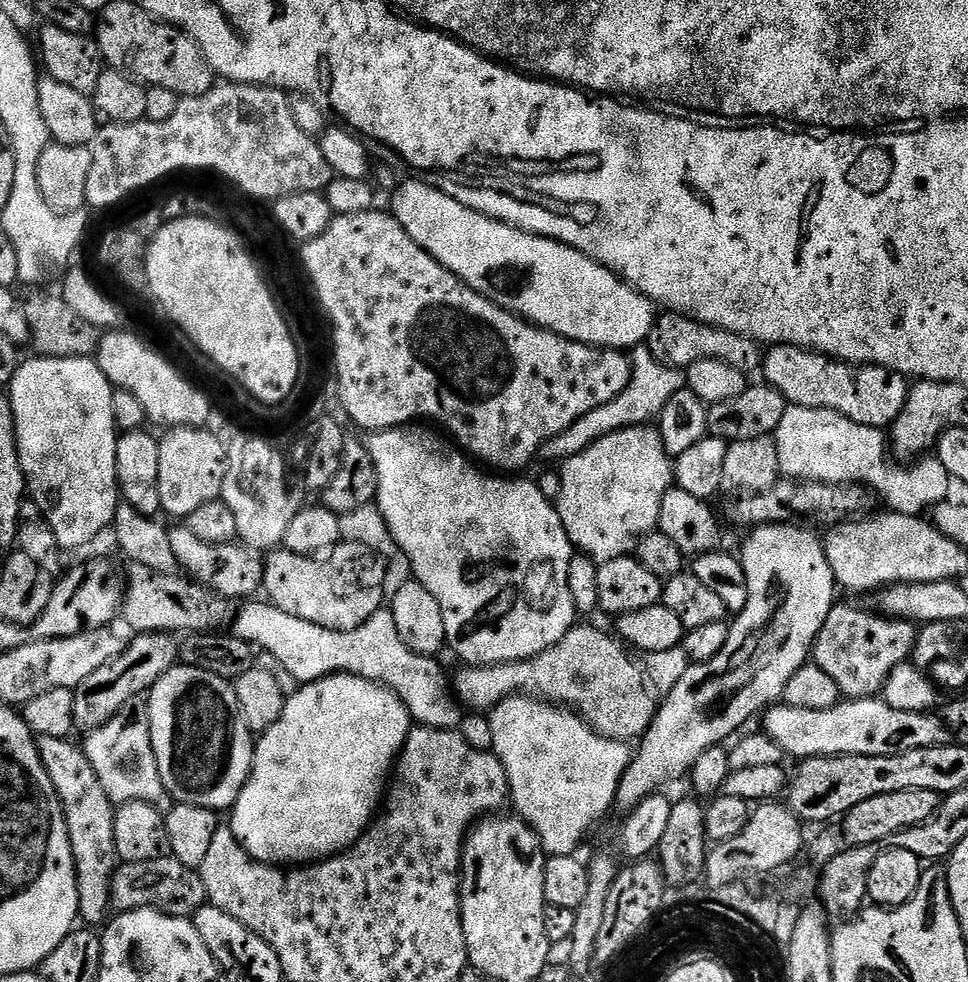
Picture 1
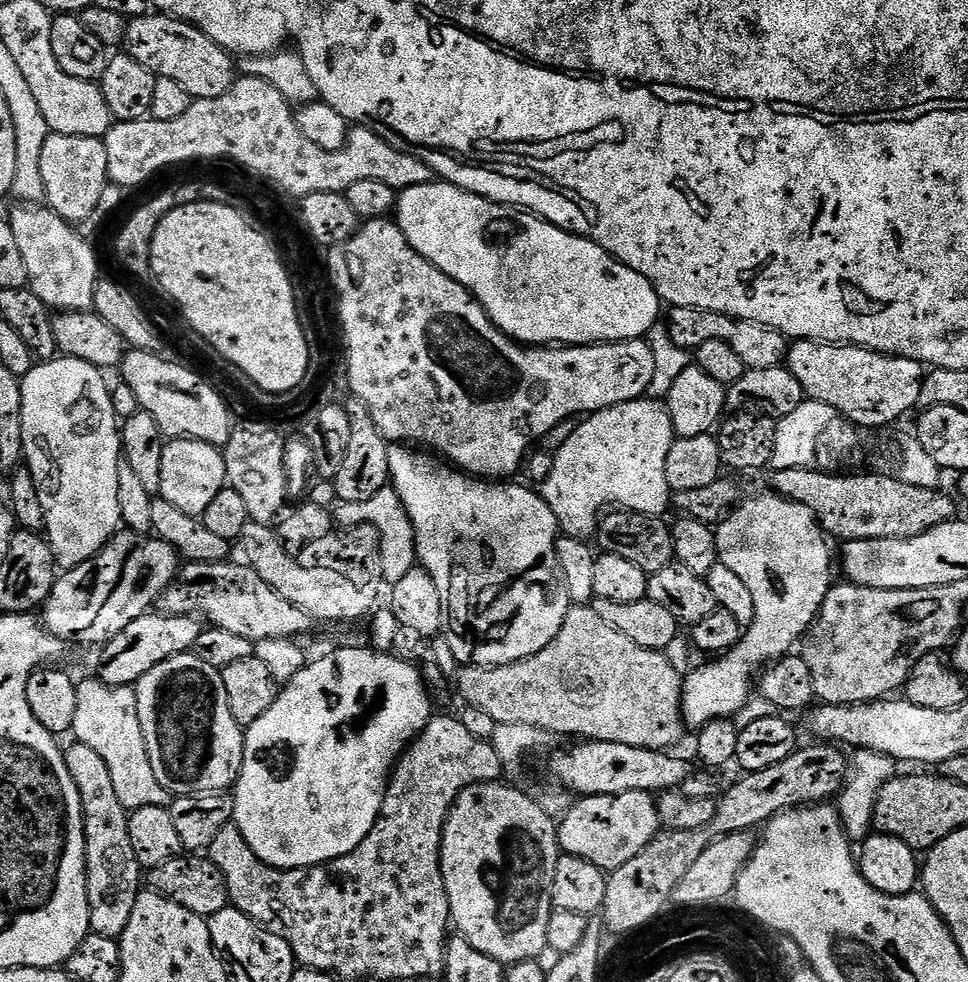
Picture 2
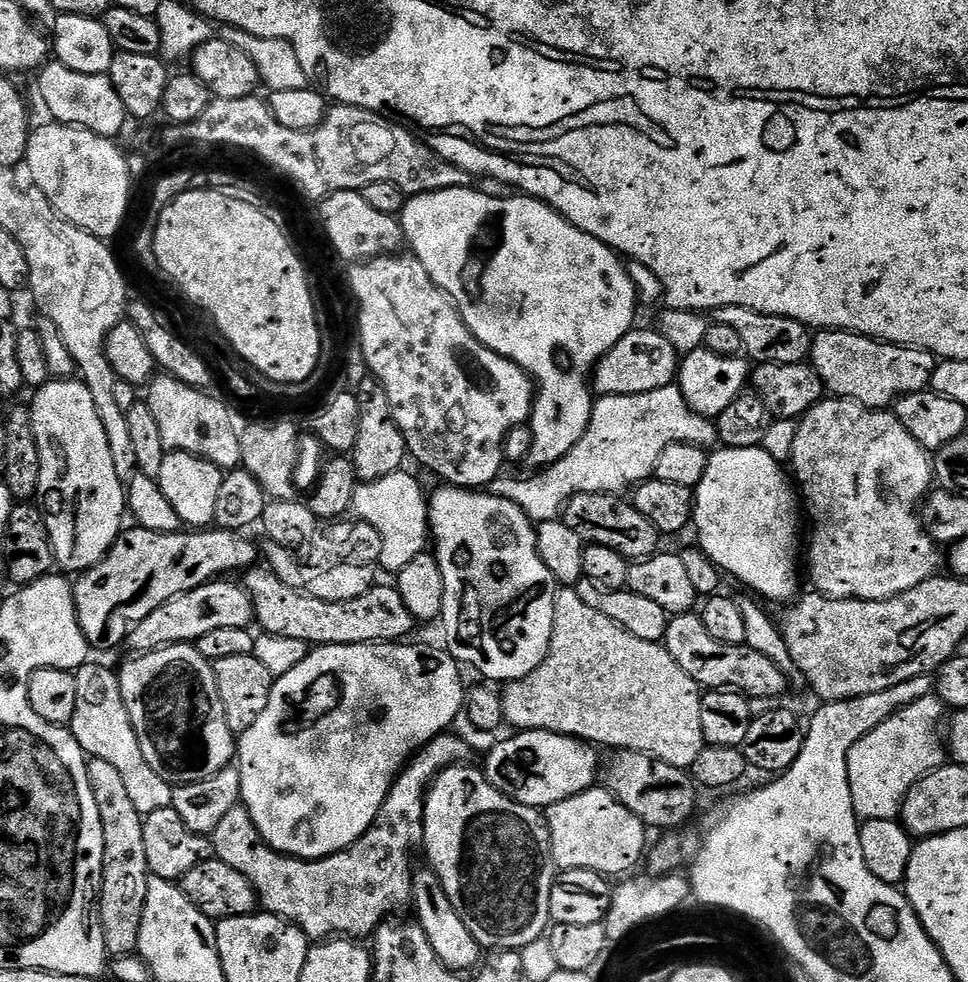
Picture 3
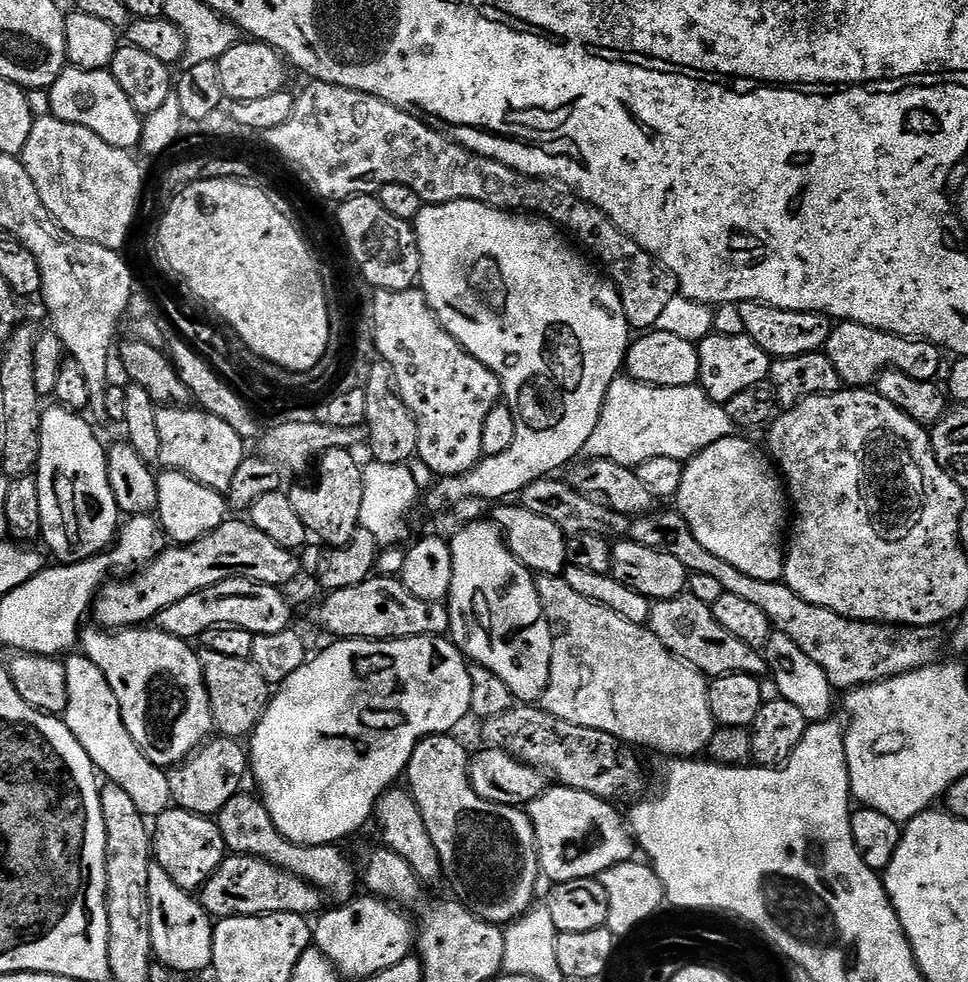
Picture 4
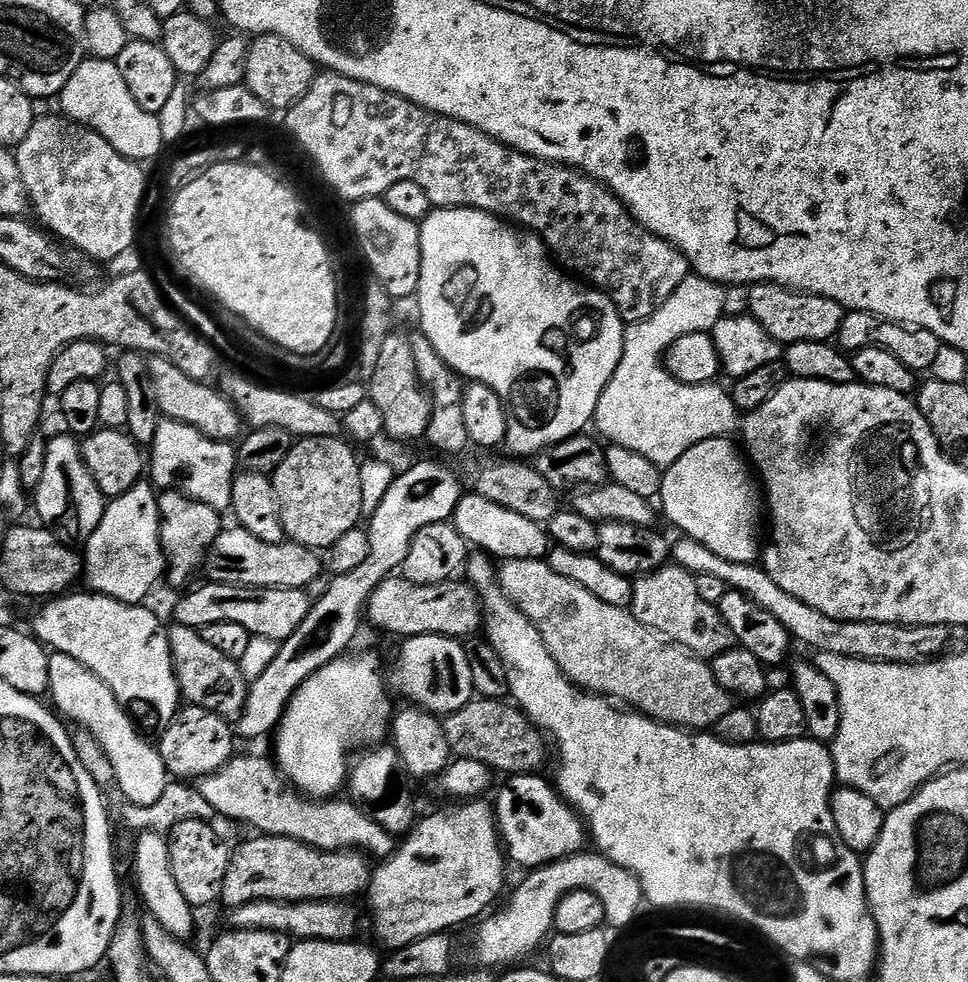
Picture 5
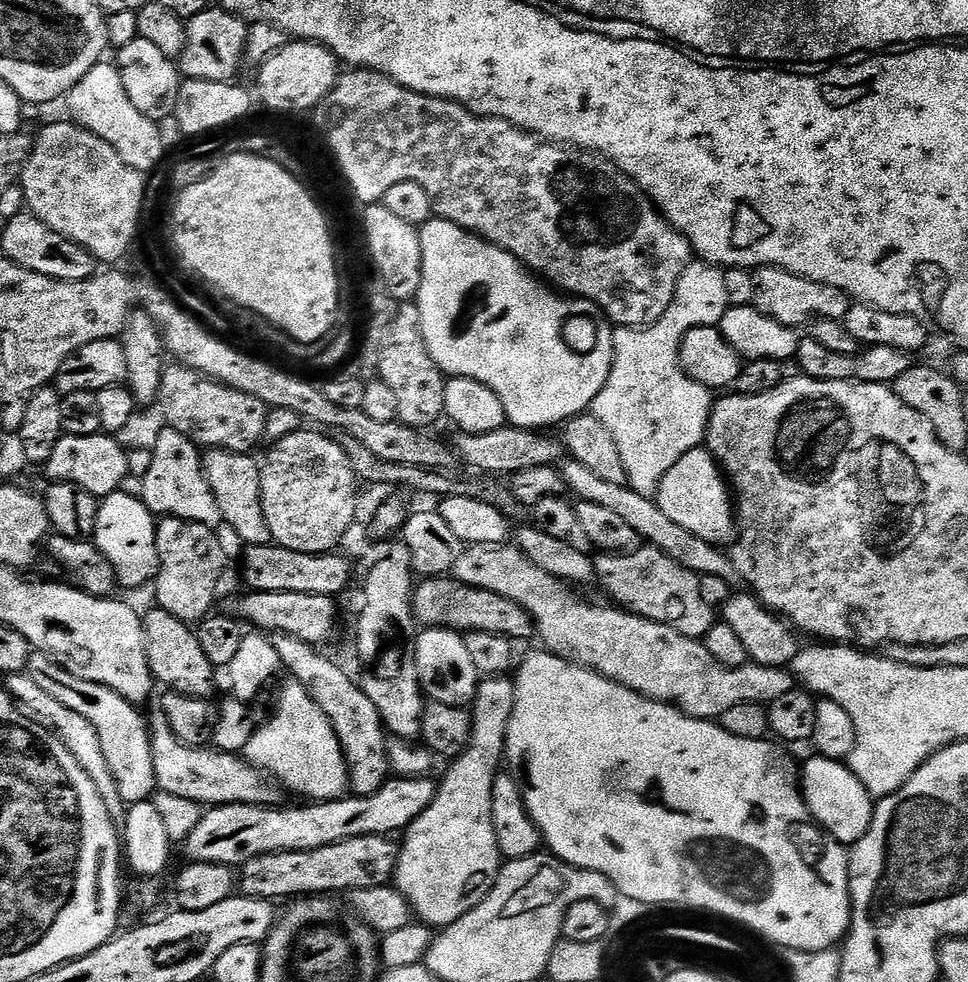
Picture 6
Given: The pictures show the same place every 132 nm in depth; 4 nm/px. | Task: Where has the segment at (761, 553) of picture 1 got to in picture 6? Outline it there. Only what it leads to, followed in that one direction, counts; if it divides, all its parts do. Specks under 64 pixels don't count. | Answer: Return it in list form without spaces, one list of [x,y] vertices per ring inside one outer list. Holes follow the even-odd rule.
[[[701,446],[690,450],[690,454],[682,454],[682,458],[674,462],[670,474],[662,478],[654,499],[673,522],[702,538],[702,542],[728,546],[738,531],[733,493],[720,465],[707,447]]]

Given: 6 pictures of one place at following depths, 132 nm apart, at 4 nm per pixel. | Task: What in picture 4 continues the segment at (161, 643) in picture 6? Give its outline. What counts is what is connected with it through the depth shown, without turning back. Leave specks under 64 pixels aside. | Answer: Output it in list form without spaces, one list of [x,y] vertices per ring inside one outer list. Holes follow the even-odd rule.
[[[207,650],[201,651],[199,657],[206,690],[210,694],[210,710],[215,731],[219,735],[233,738],[251,737],[252,731],[268,708],[268,679],[251,659],[229,658],[226,654],[214,654]]]

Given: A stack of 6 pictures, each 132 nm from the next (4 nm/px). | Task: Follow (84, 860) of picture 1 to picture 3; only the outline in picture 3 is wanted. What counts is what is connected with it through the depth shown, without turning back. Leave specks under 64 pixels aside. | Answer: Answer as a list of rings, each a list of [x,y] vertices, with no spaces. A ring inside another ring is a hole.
[[[88,760],[90,790],[94,790],[94,802],[98,802],[98,814],[102,818],[102,886],[100,887],[100,921],[109,957],[131,956],[138,946],[138,934],[142,930],[142,910],[146,906],[148,877],[146,845],[142,838],[144,817],[134,810],[134,801],[122,783],[118,769],[110,762]]]

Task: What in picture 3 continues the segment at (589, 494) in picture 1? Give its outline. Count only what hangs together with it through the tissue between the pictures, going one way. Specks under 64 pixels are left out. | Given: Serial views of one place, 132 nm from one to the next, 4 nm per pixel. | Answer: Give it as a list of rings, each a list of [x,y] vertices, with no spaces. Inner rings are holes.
[[[679,387],[659,388],[650,394],[601,396],[592,405],[586,434],[558,462],[537,471],[540,473],[529,480],[501,474],[488,483],[486,490],[491,496],[522,506],[532,521],[541,524],[561,519],[564,506],[572,496],[583,492],[624,494],[643,480],[653,479],[658,457],[666,446],[696,444],[708,450],[717,440],[715,423],[709,417],[694,414],[686,406]]]

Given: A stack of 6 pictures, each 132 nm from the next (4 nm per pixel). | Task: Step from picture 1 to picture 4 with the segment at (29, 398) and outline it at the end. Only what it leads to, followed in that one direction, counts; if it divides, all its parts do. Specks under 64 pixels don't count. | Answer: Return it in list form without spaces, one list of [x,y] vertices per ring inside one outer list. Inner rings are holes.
[[[63,406],[51,407],[45,407],[40,418],[42,450],[34,469],[38,502],[42,505],[40,530],[43,543],[48,543],[47,551],[52,551],[61,565],[77,564],[91,556],[99,556],[115,541],[122,513],[118,502],[114,502],[114,490],[110,490],[108,454],[105,445],[100,445],[95,430],[80,417],[83,415],[79,411]]]

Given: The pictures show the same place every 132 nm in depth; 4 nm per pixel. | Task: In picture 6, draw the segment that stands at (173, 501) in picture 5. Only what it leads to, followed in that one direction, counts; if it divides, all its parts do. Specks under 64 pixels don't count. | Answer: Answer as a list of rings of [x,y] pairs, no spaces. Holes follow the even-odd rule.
[[[174,516],[163,517],[156,526],[160,571],[154,581],[155,603],[189,626],[213,611],[216,587],[224,576],[224,544],[216,535],[215,528]]]

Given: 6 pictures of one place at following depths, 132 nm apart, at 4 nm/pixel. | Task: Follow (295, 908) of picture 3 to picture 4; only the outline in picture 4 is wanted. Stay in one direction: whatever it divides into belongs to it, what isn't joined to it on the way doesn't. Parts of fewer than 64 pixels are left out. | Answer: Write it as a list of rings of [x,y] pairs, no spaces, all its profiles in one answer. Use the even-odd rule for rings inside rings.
[[[247,790],[237,792],[234,798],[230,798],[230,802],[226,802],[226,806],[222,806],[219,816],[215,817],[215,822],[218,830],[222,830],[222,842],[226,842],[229,853],[262,858],[302,878],[307,884],[313,884],[331,899],[333,896],[333,901],[347,902],[353,899],[357,891],[356,884],[358,885],[358,872],[353,861],[351,864],[339,852],[341,849],[331,844],[302,846],[290,842],[278,830],[278,826],[274,826],[274,818],[270,818],[270,810],[266,810],[264,801],[259,795],[252,793],[251,796]]]

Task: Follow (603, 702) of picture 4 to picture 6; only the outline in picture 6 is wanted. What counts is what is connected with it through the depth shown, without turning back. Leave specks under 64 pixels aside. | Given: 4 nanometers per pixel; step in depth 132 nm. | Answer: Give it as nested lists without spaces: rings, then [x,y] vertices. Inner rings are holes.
[[[482,542],[469,544],[462,554],[458,554],[458,562],[454,562],[450,573],[451,579],[462,582],[478,590],[490,590],[494,594],[502,594],[502,598],[510,598],[518,602],[536,622],[539,639],[544,639],[543,647],[554,656],[563,660],[571,660],[573,664],[580,664],[583,668],[591,668],[594,672],[602,673],[606,678],[626,686],[630,690],[649,696],[652,700],[662,700],[676,705],[681,712],[696,720],[719,721],[728,710],[743,703],[754,703],[763,706],[770,705],[774,698],[782,698],[782,694],[790,694],[792,688],[797,687],[795,676],[787,667],[775,668],[762,664],[746,663],[737,668],[727,668],[706,650],[703,642],[691,640],[678,630],[644,616],[635,616],[619,606],[607,608],[604,604],[591,604],[579,596],[575,587],[569,586],[556,576],[546,574],[521,548],[515,543],[495,544]]]

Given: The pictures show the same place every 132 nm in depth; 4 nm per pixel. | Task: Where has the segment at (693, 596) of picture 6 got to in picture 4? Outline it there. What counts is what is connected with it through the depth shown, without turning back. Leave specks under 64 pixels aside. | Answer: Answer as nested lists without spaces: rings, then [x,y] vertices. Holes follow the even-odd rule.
[[[687,590],[680,596],[669,600],[657,600],[652,605],[652,613],[648,616],[647,627],[680,660],[686,661],[691,668],[697,668],[705,677],[715,678],[734,674],[763,677],[768,670],[761,649],[742,642],[742,638],[734,638],[730,630],[722,630],[714,618],[711,607],[706,602],[698,602]]]

